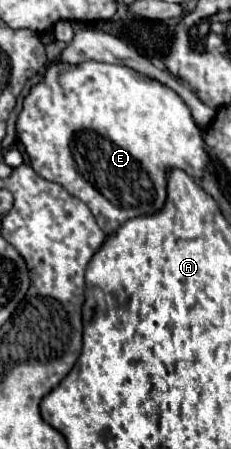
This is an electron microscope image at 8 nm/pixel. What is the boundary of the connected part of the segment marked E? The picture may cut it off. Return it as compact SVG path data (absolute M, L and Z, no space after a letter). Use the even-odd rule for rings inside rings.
M52 61L48 67L46 67L46 73L44 73L44 79L40 83L36 83L28 97L24 99L24 107L20 111L20 117L16 121L16 137L22 141L22 145L26 147L26 153L30 157L30 165L34 167L34 171L48 179L48 181L54 181L58 185L62 185L70 195L82 199L92 215L96 217L100 229L110 235L114 233L124 221L132 219L132 217L138 217L138 215L146 215L146 213L154 213L158 209L162 209L164 201L166 201L166 173L170 167L178 167L178 169L184 169L188 175L192 177L202 177L204 173L204 167L208 165L208 153L204 149L204 141L202 141L202 135L200 135L200 129L196 127L192 115L190 115L190 109L188 105L166 85L162 85L160 81L144 75L144 73L138 73L130 67L124 67L124 65L116 65L116 63L102 63L102 61L84 61L84 63L78 63L78 65L70 65L66 61Z

